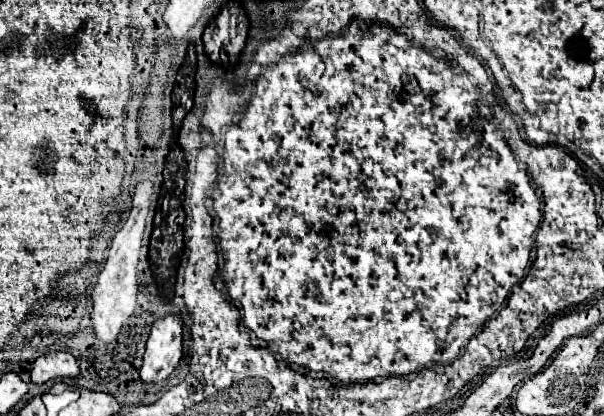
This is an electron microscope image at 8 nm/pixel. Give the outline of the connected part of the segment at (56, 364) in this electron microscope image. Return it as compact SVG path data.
M67 352L45 354L35 360L31 370L31 382L35 384L45 384L57 378L77 378L77 376L79 376L79 364Z

